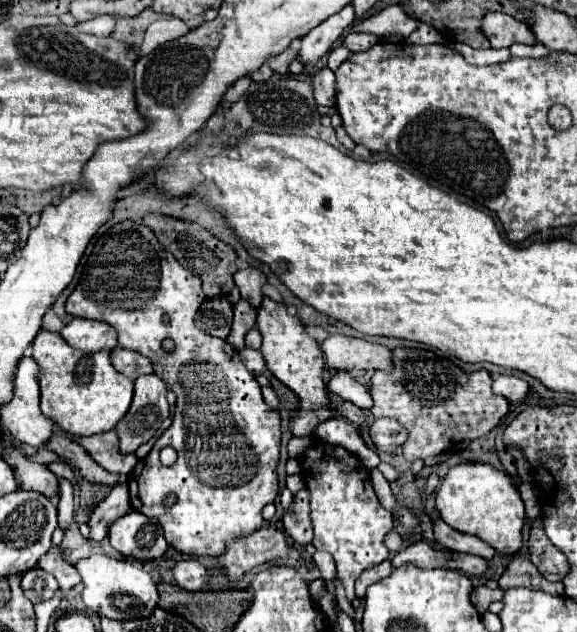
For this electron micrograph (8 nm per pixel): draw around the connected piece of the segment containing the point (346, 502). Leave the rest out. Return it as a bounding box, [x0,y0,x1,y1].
[302,443,392,601]

